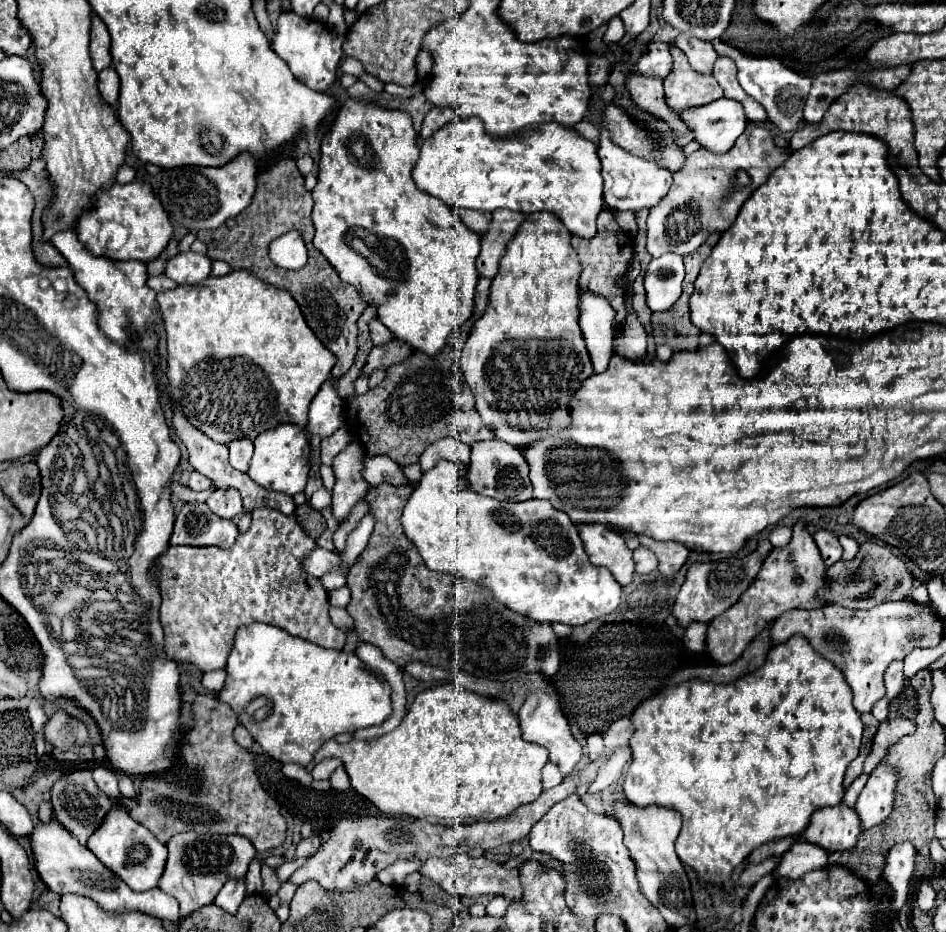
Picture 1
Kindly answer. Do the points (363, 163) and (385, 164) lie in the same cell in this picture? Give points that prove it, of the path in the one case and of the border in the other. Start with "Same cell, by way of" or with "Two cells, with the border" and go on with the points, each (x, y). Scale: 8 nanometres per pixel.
Same cell, by way of (374, 163)

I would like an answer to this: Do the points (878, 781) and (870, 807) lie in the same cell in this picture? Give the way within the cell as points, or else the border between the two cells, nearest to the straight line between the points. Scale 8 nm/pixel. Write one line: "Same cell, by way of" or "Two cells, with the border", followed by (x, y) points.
Same cell, by way of (876, 802)

